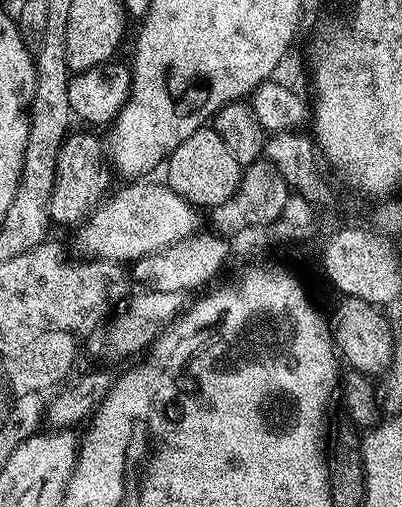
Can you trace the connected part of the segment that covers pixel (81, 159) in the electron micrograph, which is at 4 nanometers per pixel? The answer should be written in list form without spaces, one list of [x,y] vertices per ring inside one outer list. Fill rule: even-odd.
[[[70,132],[61,144],[57,160],[57,178],[53,194],[49,200],[49,216],[61,225],[73,225],[84,222],[90,212],[97,208],[106,196],[105,188],[109,185],[107,159],[103,154],[103,145],[89,133]]]

